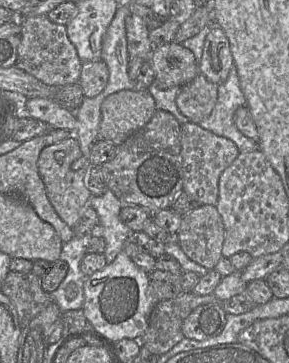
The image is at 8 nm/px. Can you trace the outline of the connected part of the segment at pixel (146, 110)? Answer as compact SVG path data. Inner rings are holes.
M121 90L106 97L101 104L99 138L119 146L143 128L156 109L148 90Z

